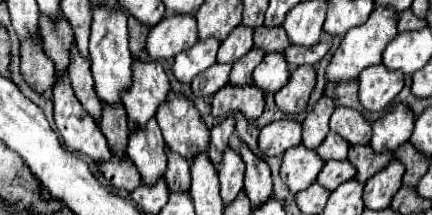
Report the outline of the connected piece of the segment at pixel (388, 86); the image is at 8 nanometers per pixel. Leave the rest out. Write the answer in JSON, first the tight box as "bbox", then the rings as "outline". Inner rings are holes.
{"bbox":[359,64,401,112],"outline":[[[383,64],[371,66],[359,76],[359,102],[367,112],[381,112],[393,104],[401,88],[401,72],[389,72]]]}

